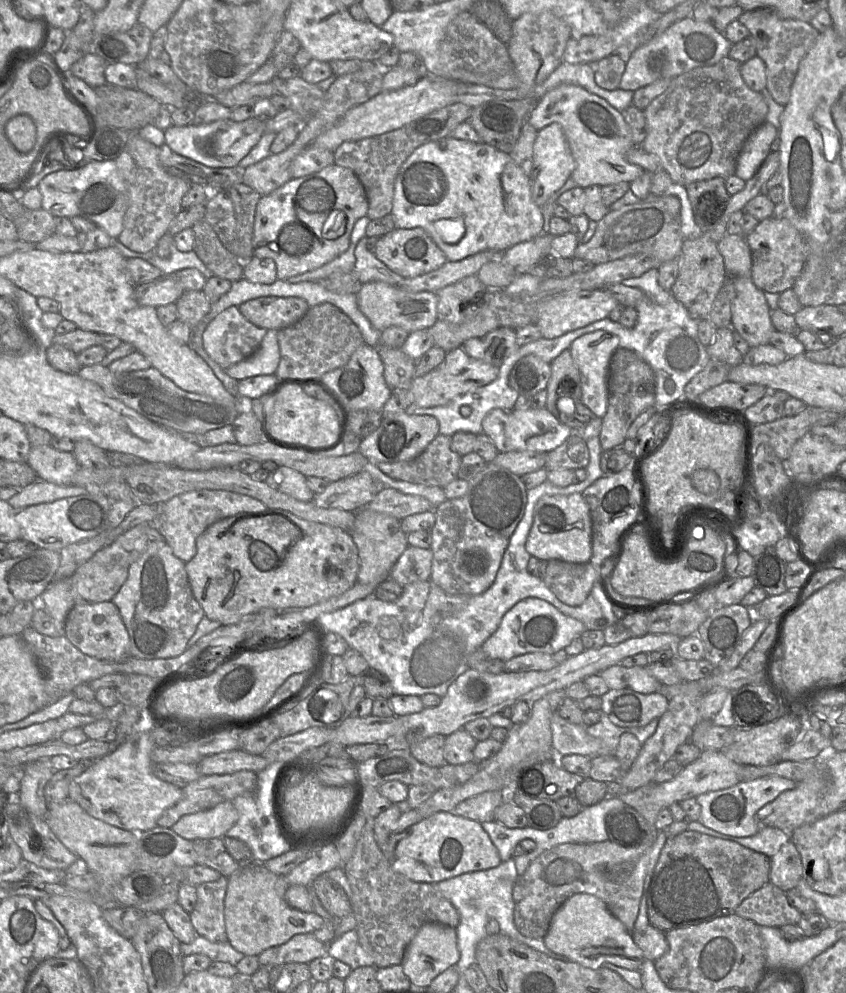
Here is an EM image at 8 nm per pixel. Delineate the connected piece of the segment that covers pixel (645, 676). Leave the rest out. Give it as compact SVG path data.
M621 664L611 666L600 673L610 689L629 688L636 692L649 694L659 691L661 683L650 674L646 667L624 667Z

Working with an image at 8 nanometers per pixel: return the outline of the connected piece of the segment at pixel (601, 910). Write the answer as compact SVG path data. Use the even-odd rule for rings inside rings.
M586 893L572 895L557 909L543 941L552 952L590 969L597 969L604 963L611 963L630 971L640 971L643 963L642 951L633 942L631 933L610 913L601 899Z

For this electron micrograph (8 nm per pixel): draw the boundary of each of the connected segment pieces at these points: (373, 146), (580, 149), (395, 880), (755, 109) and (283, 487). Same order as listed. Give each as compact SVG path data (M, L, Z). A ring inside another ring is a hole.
M455 102L391 132L362 140L343 142L333 152L334 164L352 170L362 183L368 199L367 217L370 220L391 213L397 175L412 152L428 142L450 136L460 123L468 120L471 111L472 108L469 106Z
M561 84L549 90L532 107L527 122L537 132L552 123L562 127L575 161L571 178L576 187L631 183L644 172L642 167L630 163L626 158L626 153L636 145L622 113L578 85Z
M366 817L366 823L354 848L353 854L344 865L344 872L351 887L352 912L356 917L356 932L361 947L372 957L374 967L384 968L401 965L405 950L415 934L425 923L440 923L456 928L460 916L455 907L449 902L435 884L415 882L404 875L395 872L390 866L383 849L374 837L374 819Z
M728 57L722 58L719 62L710 66L694 68L671 80L669 87L643 110L646 120L646 138L640 147L647 153L657 157L662 169L668 173L674 183L687 185L692 182L708 180L714 177L728 178L735 175L737 158L742 147L750 134L766 121L768 106L761 92L751 90L744 82L740 73L741 64Z
M279 466L271 472L265 483L299 501L313 501L315 494L307 486L307 477L287 466Z

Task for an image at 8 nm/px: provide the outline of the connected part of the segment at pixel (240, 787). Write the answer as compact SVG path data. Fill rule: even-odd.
M253 771L201 775L182 788L182 799L160 816L156 826L172 828L185 815L211 809L244 794L254 794L257 788L258 777Z

